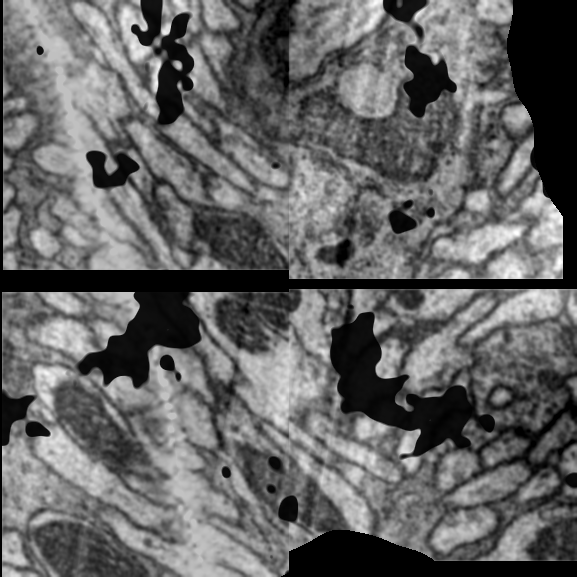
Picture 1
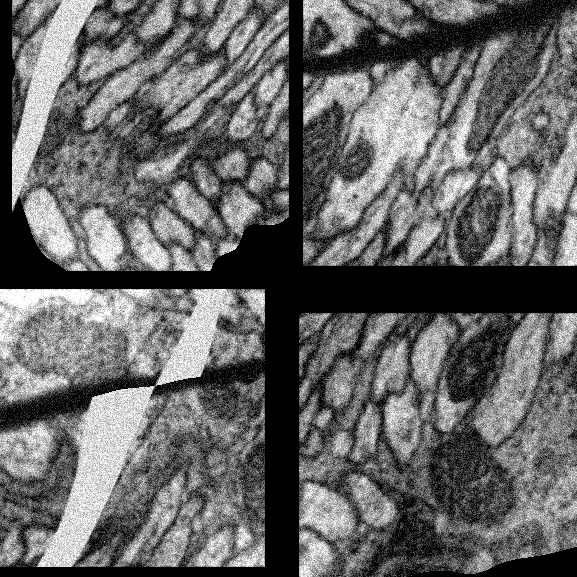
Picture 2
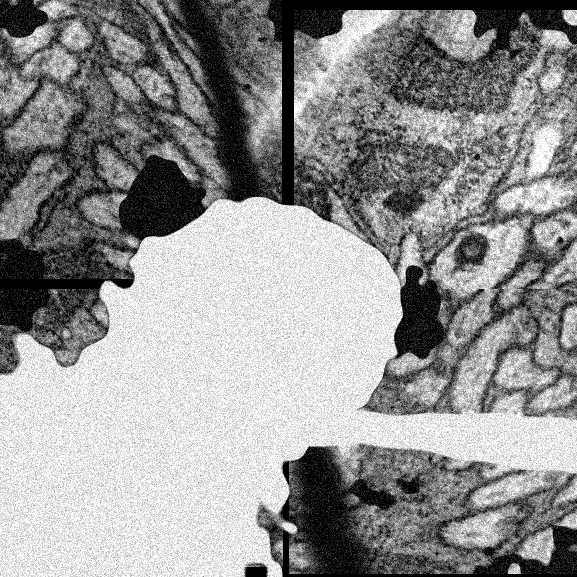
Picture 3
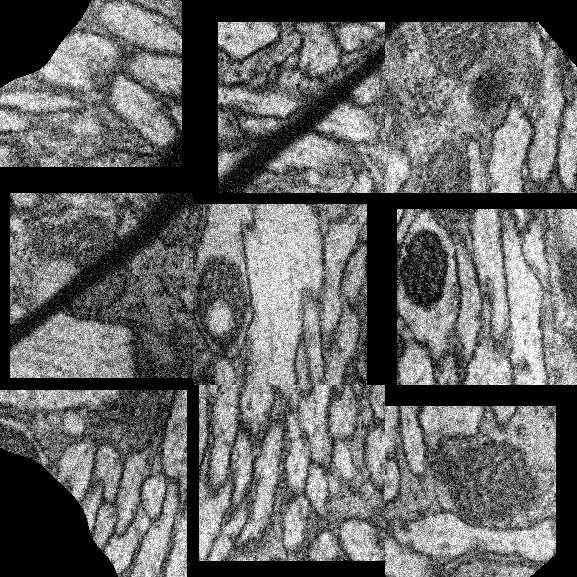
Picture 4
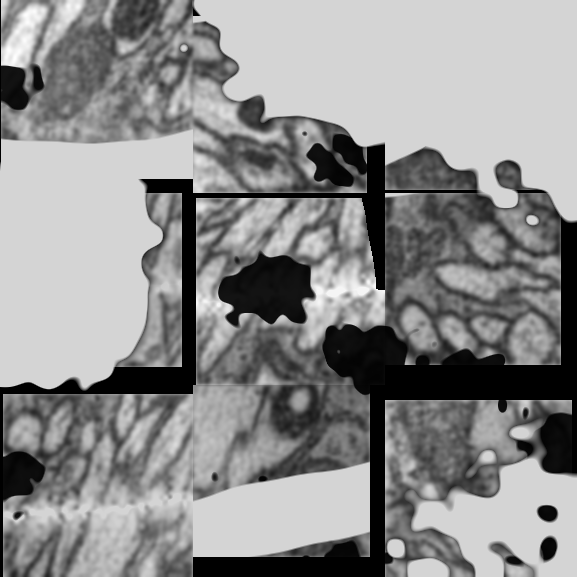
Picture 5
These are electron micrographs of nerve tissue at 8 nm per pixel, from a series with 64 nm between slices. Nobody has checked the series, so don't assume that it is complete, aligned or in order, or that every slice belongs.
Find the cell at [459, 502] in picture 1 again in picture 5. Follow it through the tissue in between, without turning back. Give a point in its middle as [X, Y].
[453, 332]

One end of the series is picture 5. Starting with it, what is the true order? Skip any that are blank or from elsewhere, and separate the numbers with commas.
5, 4, 3, 2, 1

